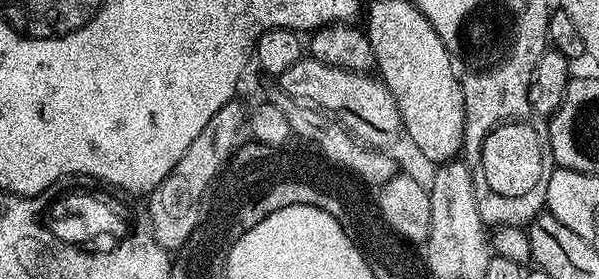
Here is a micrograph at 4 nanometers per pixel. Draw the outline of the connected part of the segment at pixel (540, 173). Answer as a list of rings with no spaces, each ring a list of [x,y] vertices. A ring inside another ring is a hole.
[[[531,109],[528,113],[519,113],[519,117],[499,117],[494,127],[487,125],[487,133],[481,133],[478,140],[481,143],[479,165],[483,165],[483,181],[487,181],[487,193],[499,193],[499,197],[523,197],[523,201],[531,201],[531,197],[535,197],[535,201],[546,206],[549,179],[557,166],[549,143],[547,121],[539,117],[537,111]]]

